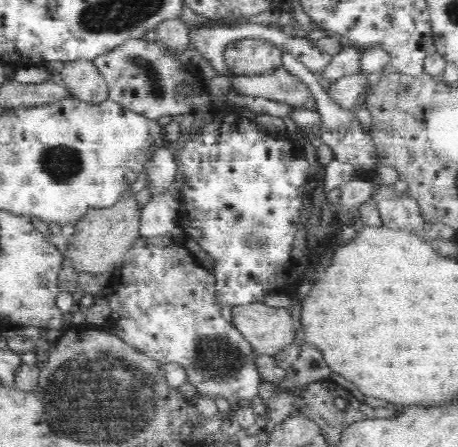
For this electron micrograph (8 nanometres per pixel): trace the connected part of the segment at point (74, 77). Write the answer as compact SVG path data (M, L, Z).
M84 60L67 62L59 73L61 84L84 103L102 104L109 100L109 88L96 66Z

